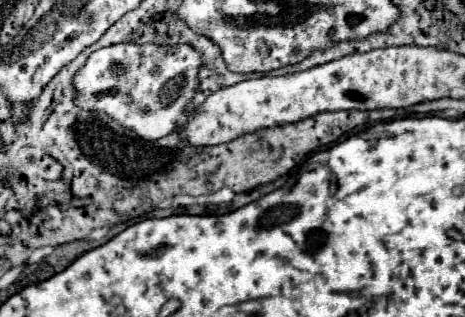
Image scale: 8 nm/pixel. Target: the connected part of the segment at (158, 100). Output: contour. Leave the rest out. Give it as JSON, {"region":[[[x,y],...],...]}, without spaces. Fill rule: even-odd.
{"region":[[[114,44],[92,52],[84,68],[76,74],[76,104],[80,108],[92,108],[108,114],[144,140],[158,140],[174,132],[178,122],[184,120],[186,106],[194,100],[200,88],[200,66],[202,52],[190,44]]]}

